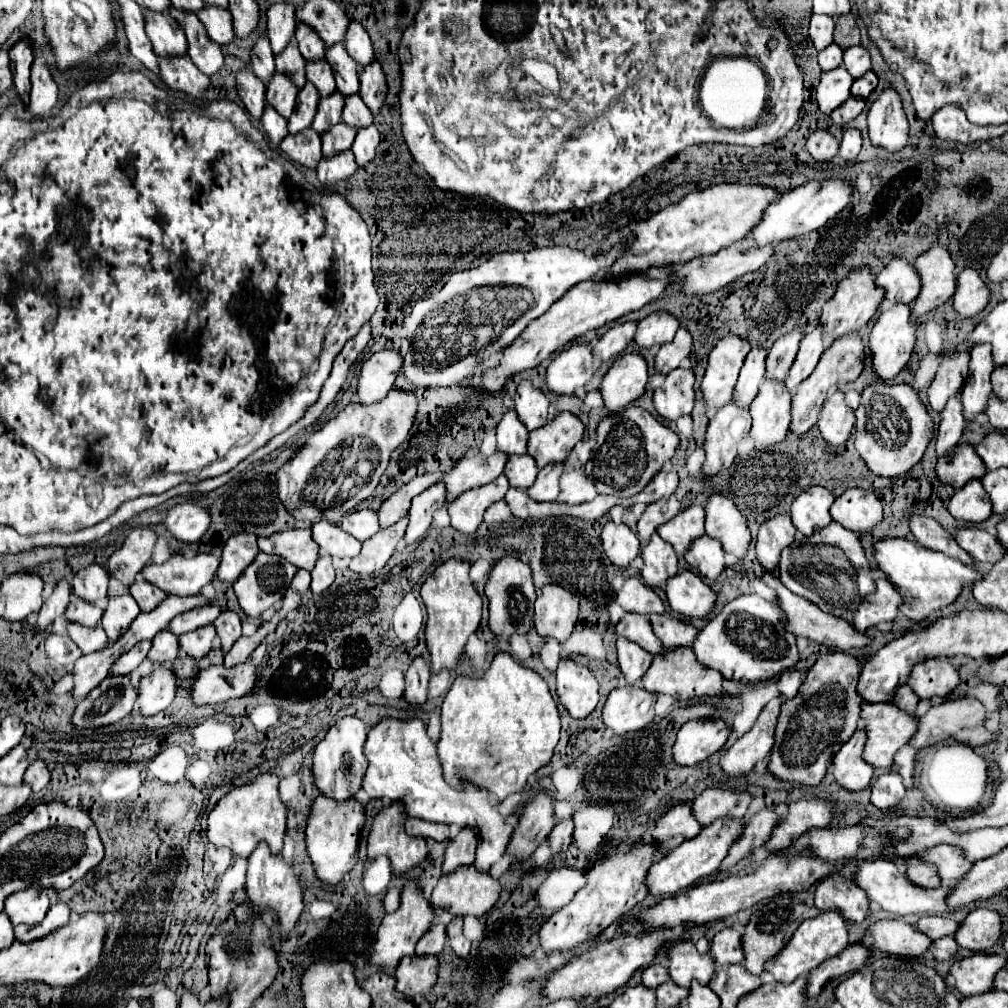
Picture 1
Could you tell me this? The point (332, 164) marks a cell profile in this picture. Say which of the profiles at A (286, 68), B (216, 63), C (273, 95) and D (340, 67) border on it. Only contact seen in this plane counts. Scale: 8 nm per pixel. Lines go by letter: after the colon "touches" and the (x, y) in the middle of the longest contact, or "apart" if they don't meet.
A: apart
B: apart
C: apart
D: apart

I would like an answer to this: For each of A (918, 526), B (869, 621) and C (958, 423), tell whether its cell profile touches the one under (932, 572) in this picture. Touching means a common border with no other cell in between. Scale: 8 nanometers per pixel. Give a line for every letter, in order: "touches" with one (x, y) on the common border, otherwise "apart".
A: touches (945, 554)
B: touches (897, 592)
C: apart

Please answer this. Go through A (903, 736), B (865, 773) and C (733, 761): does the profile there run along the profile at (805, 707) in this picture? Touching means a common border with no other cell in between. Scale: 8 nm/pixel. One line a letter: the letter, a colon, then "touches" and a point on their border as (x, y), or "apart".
A: touches (859, 714)
B: touches (842, 745)
C: touches (775, 726)

